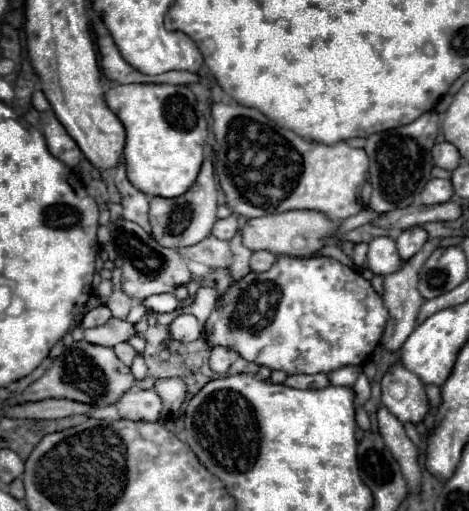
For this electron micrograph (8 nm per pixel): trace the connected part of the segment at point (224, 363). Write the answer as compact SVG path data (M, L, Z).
M214 346L210 354L210 368L218 374L226 374L232 364L232 354L224 346Z

